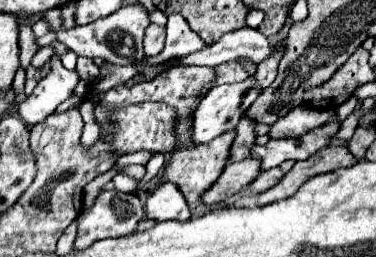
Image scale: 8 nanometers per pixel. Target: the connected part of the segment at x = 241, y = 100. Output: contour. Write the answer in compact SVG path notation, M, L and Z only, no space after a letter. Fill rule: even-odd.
M248 77L248 81L242 83L232 83L232 85L216 85L212 87L202 101L198 103L196 111L194 111L194 119L192 119L192 141L194 143L206 143L212 141L214 137L220 137L226 131L234 131L242 113L256 101L256 97L260 95L258 85L252 81L252 77Z

